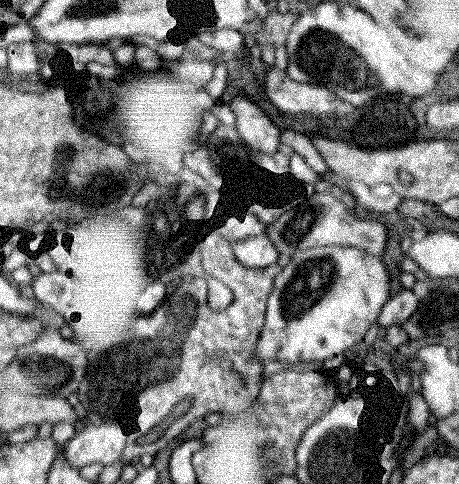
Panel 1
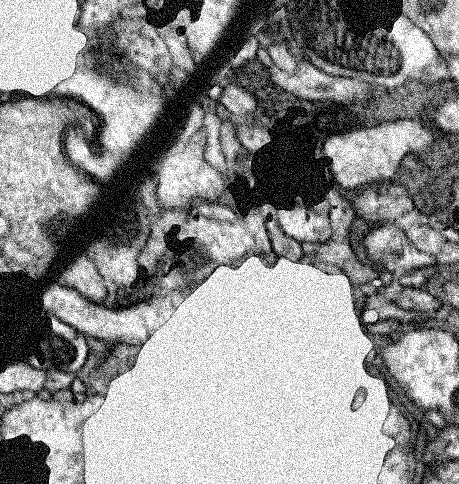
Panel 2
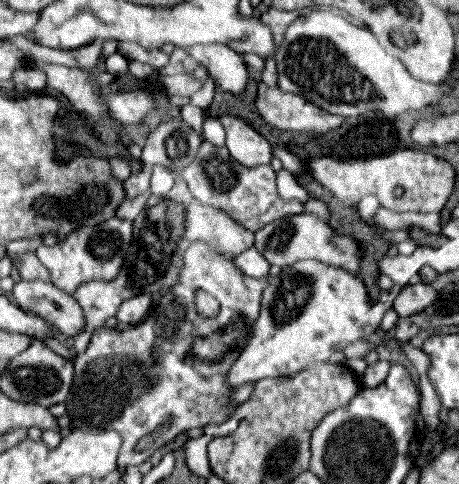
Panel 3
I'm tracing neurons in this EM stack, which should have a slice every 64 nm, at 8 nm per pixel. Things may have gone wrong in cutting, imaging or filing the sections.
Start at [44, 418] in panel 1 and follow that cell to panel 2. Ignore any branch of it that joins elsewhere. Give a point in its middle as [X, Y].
[18, 377]

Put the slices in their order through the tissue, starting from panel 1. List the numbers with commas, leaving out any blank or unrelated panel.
1, 3, 2

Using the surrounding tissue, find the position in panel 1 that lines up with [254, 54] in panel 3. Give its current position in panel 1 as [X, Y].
[268, 44]

